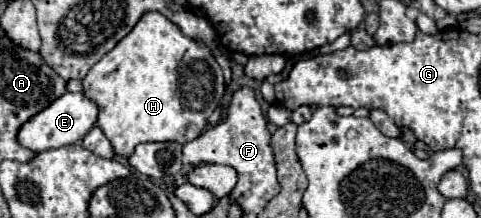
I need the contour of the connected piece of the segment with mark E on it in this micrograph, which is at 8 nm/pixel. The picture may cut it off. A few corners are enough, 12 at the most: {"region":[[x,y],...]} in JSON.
{"region":[[63,93],[21,125],[17,141],[35,153],[77,143],[97,105]]}

